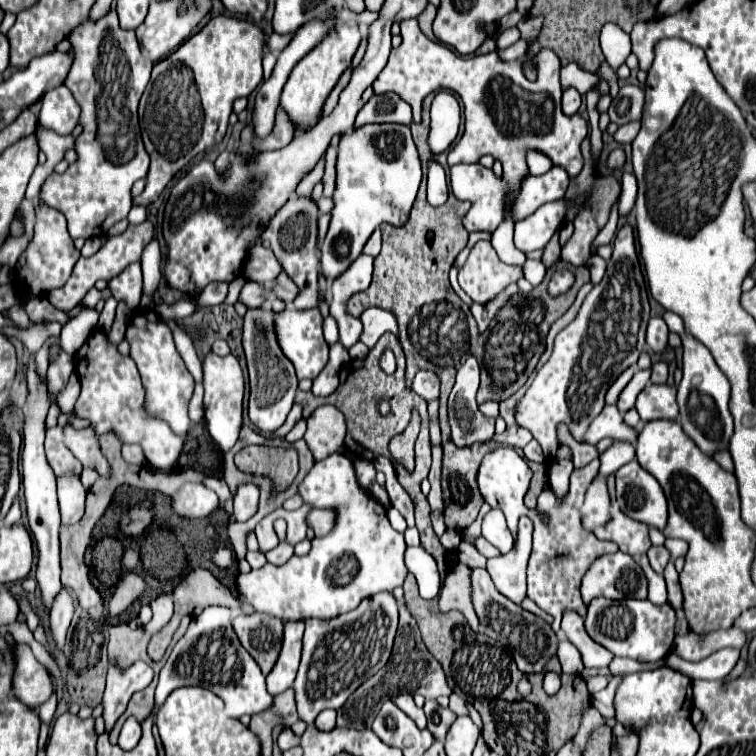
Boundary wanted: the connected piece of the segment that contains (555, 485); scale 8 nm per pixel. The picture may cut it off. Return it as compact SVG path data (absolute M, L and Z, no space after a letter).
M557 459L549 465L549 485L557 493L557 497L565 499L567 489L569 489L571 471L573 471L573 463L565 461L565 459Z

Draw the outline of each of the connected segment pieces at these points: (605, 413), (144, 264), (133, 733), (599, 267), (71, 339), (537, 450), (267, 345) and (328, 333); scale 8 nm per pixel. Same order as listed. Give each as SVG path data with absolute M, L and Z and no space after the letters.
M605 405L601 415L591 423L591 427L589 427L587 435L585 435L585 443L593 443L595 445L603 437L613 437L613 439L619 439L619 441L635 445L637 443L637 435L639 435L639 429L633 431L633 427L629 427L623 421L623 415L621 415L621 411L617 407Z
M153 239L145 247L141 257L141 269L143 269L143 293L153 299L161 281L161 247L157 239Z
M127 719L121 727L121 735L119 735L119 747L129 751L133 749L141 739L141 723L137 719Z
M593 253L589 257L587 265L589 265L589 271L591 271L591 281L599 283L601 277L603 277L603 273L605 273L605 259L601 259L597 253Z
M86 309L62 327L59 342L66 353L75 356L97 326L99 314L94 309Z
M531 440L523 449L525 457L536 463L543 463L546 461L546 457L543 454L542 448L537 440Z
M249 309L245 315L243 325L243 349L247 357L249 369L249 383L251 383L251 397L249 397L249 419L261 431L277 431L287 413L293 407L295 393L297 393L297 375L293 363L285 359L277 335L275 335L275 313L269 309Z
M327 309L323 311L323 315L325 315L325 321L323 321L323 331L325 331L325 341L329 343L329 345L333 345L333 343L337 343L339 341L339 337L337 337L337 333L339 333L339 327L337 327L337 321L327 313Z

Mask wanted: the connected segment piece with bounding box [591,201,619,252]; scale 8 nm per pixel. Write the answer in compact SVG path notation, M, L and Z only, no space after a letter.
M617 201L611 209L608 222L600 230L599 235L597 235L597 237L594 239L591 245L592 252L595 251L599 245L601 246L609 244L612 241L613 237L615 237L619 219L618 205L619 202Z

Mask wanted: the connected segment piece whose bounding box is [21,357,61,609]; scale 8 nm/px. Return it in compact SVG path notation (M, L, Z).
M31 357L29 373L29 399L27 407L29 413L25 417L25 439L23 439L23 489L25 489L25 501L27 501L27 515L29 515L29 529L37 543L39 563L37 563L37 583L43 593L43 603L49 609L53 597L61 589L61 555L59 555L59 507L57 507L57 493L55 493L55 477L51 467L47 465L45 453L43 453L43 439L45 439L45 415L49 409L49 393L47 385L39 381L35 373L35 363Z

